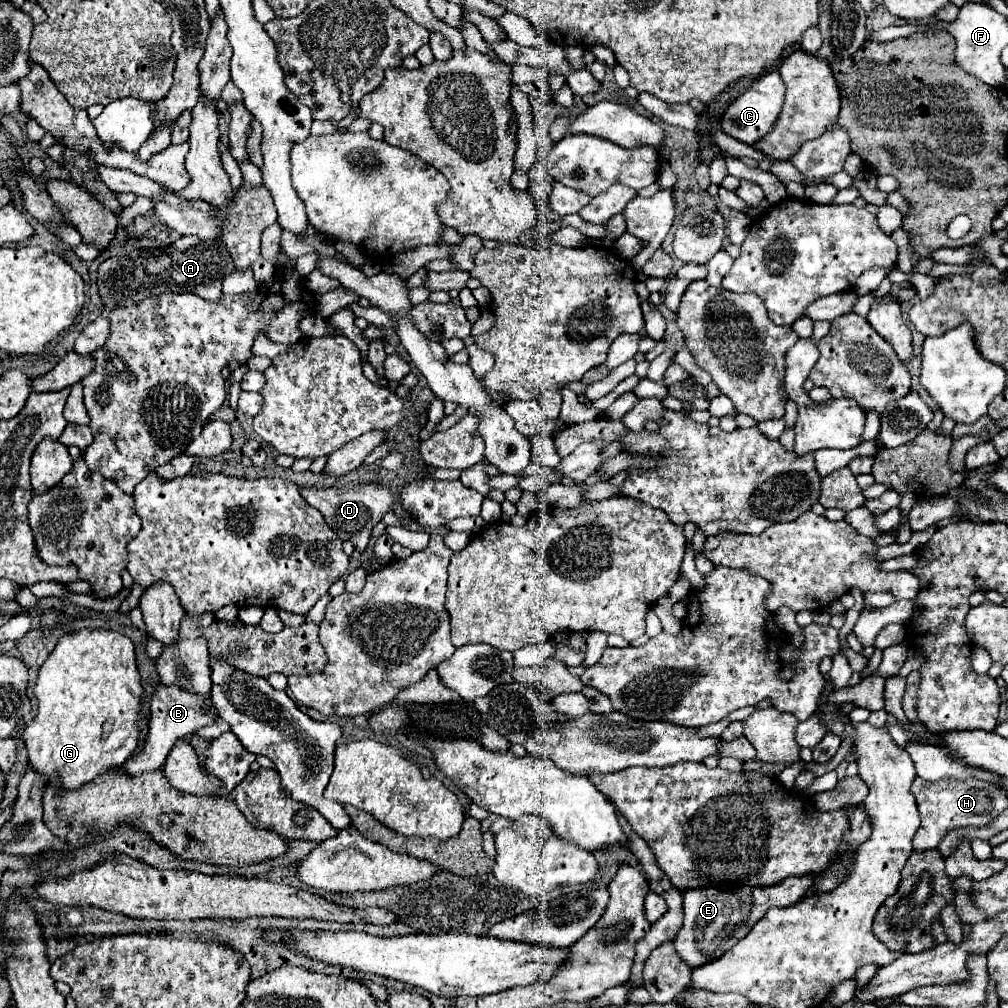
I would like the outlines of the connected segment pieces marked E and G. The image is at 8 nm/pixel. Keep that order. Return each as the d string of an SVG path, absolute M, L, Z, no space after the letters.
M806 874L800 878L790 878L784 880L782 884L774 884L774 888L750 888L750 886L736 886L730 890L720 890L720 888L694 888L690 892L684 892L684 924L680 928L680 932L676 934L674 946L678 956L682 958L682 962L688 968L698 968L698 964L710 964L712 960L724 956L724 952L728 952L740 938L744 938L750 928L772 908L788 908L796 902L802 900L802 896L806 894L806 890L812 886L814 874Z
M82 628L76 632L66 632L42 664L34 694L40 706L36 718L24 730L24 742L30 766L46 780L50 780L56 772L62 776L64 788L80 788L80 784L86 784L86 780L94 780L94 776L106 768L124 764L134 754L140 734L138 726L142 720L140 710L144 686L136 666L134 644L128 636L104 628Z

